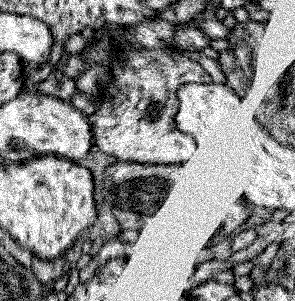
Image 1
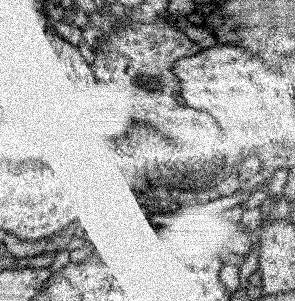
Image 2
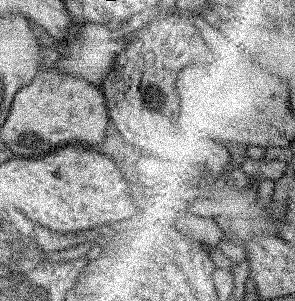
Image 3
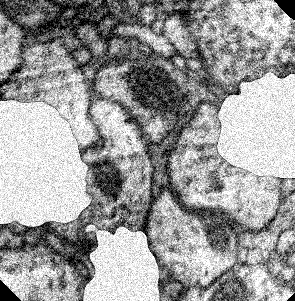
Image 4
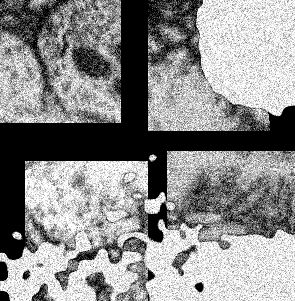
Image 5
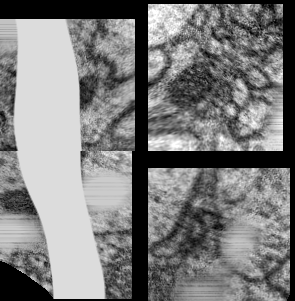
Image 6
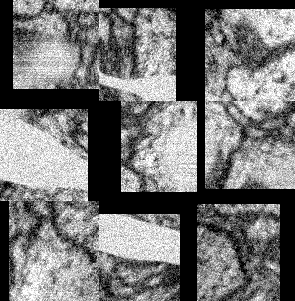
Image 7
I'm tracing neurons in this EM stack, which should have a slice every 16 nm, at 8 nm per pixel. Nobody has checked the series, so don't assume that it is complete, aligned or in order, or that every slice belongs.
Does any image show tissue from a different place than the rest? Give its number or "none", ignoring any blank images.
none

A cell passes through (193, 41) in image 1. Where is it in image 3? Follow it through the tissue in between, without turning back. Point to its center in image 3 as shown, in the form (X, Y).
(189, 0)

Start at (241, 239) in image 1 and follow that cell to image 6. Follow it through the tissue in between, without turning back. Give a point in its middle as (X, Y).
(215, 46)

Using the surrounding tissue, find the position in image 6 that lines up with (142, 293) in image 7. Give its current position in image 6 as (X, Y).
(186, 256)

